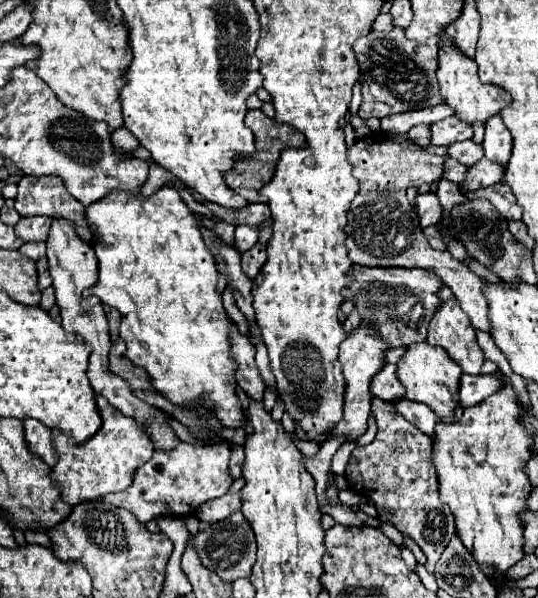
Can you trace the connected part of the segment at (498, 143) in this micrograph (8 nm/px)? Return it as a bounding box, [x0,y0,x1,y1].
[484,115,512,165]

